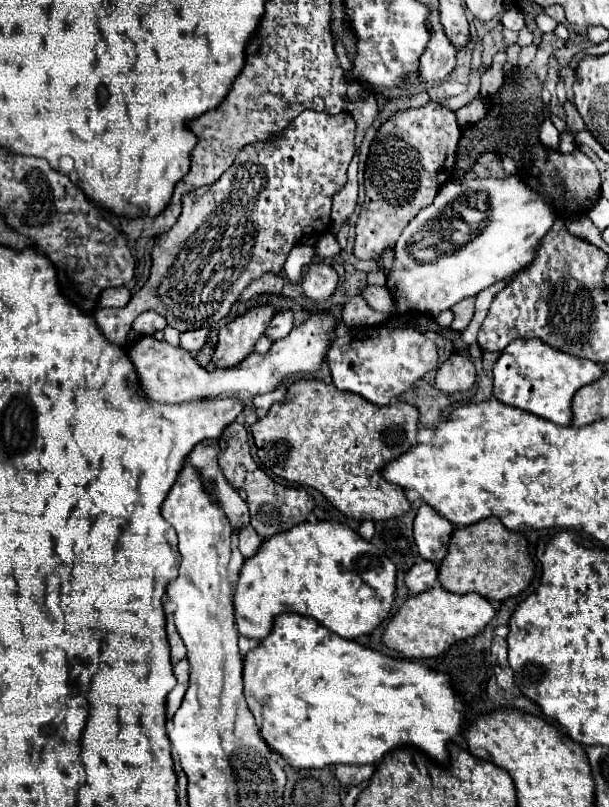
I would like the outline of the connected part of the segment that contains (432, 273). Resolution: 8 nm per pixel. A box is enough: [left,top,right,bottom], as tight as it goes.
[386,175,556,317]

